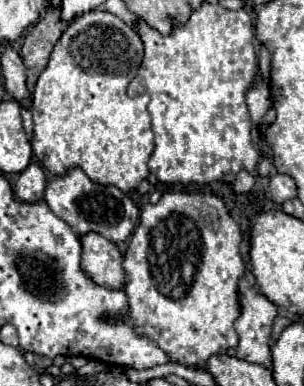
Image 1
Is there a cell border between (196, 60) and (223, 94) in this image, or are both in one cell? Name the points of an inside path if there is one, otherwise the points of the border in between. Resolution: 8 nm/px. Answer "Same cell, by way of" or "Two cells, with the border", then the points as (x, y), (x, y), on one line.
Same cell, by way of (215, 82)

